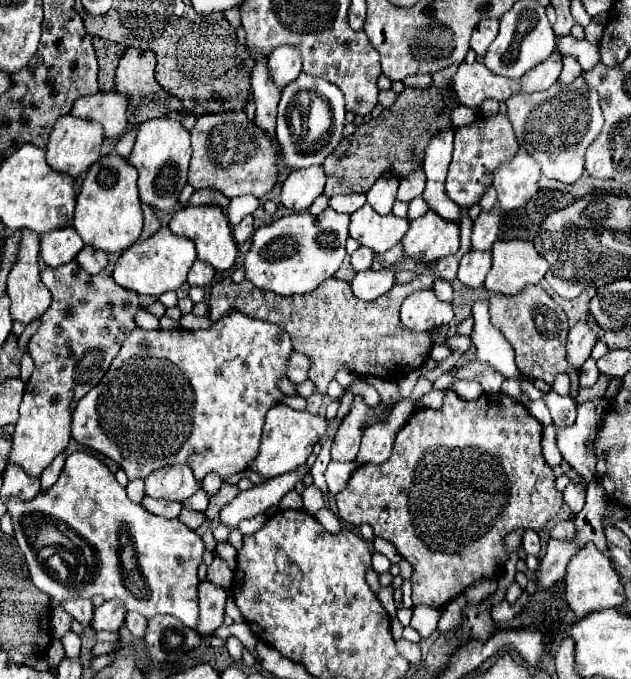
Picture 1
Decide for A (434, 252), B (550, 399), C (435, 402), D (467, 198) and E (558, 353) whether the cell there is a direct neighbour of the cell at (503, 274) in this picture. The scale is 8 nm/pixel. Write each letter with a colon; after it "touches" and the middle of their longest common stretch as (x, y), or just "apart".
A: apart
B: apart
C: apart
D: apart
E: touches (518, 293)

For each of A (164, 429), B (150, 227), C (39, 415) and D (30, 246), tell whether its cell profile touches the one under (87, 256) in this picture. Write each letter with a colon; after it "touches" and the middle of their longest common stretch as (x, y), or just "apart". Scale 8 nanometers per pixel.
A: apart
B: apart
C: touches (85, 270)
D: apart

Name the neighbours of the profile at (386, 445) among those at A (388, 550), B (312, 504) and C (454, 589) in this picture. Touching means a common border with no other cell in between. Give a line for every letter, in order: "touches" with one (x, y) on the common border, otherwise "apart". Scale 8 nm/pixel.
A: apart
B: apart
C: touches (392, 447)

